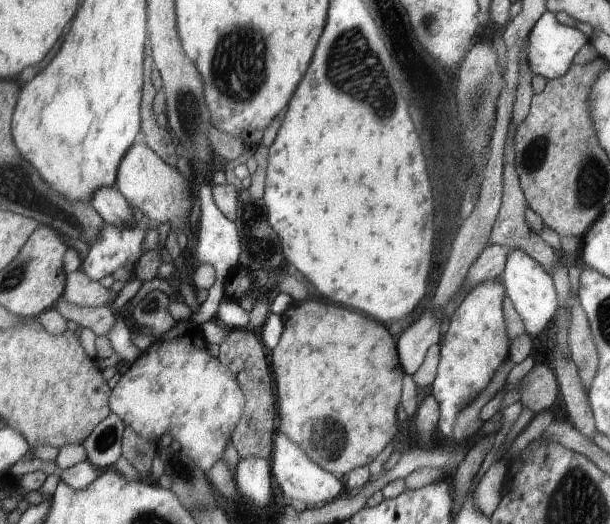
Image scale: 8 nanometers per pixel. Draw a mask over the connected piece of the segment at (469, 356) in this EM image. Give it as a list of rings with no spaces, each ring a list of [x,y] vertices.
[[[500,279],[484,280],[475,285],[449,317],[448,329],[442,335],[439,345],[439,362],[435,378],[430,384],[430,393],[439,405],[437,429],[448,435],[454,417],[466,407],[470,399],[480,393],[496,367],[508,357],[508,332],[505,328],[504,301],[505,287]]]

